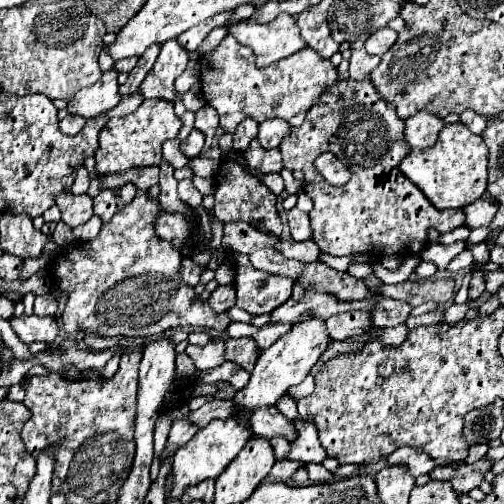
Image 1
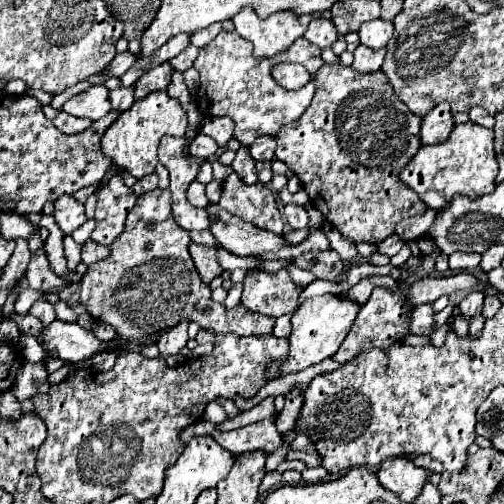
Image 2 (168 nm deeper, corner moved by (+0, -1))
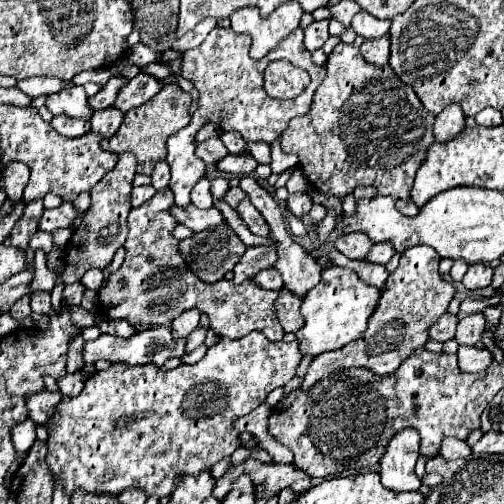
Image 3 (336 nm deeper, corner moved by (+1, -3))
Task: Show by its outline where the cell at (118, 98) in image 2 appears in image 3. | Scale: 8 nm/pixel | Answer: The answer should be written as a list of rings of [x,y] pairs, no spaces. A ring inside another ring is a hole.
[[[108,107],[104,111],[96,111],[94,117],[90,119],[92,133],[98,133],[102,137],[112,137],[118,131],[122,121],[124,121],[124,113],[120,109],[116,109],[116,107]]]

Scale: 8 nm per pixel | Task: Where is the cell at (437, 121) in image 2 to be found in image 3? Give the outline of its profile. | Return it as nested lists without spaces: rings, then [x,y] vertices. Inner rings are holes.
[[[454,103],[454,105],[448,105],[448,107],[436,117],[434,137],[436,137],[436,141],[446,143],[446,141],[454,139],[464,127],[466,127],[464,111],[462,111],[460,103]]]

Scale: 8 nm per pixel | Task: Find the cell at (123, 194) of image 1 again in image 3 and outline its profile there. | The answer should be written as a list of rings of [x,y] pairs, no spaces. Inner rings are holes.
[[[120,153],[116,167],[104,175],[90,191],[92,195],[92,205],[86,211],[80,227],[74,231],[70,237],[70,247],[64,249],[64,265],[60,271],[50,271],[46,265],[46,255],[42,250],[35,252],[34,263],[36,268],[36,279],[32,281],[34,289],[44,289],[52,291],[58,281],[64,285],[76,283],[82,279],[82,275],[96,267],[96,269],[106,269],[110,261],[114,259],[114,253],[124,247],[126,235],[128,235],[128,213],[130,213],[130,191],[132,191],[132,181],[136,175],[136,165],[138,161],[130,153]]]

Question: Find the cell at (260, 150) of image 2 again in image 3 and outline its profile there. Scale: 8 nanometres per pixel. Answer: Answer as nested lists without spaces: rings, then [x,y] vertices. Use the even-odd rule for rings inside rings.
[[[226,155],[224,159],[218,161],[216,169],[242,177],[242,175],[250,175],[256,169],[256,165],[258,163],[252,155]]]

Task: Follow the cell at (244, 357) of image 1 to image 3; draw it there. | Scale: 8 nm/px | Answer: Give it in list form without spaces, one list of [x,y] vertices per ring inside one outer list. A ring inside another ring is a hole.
[[[254,331],[238,341],[220,339],[198,363],[180,365],[172,371],[162,371],[156,365],[130,367],[126,363],[114,363],[106,371],[88,377],[78,397],[62,397],[56,407],[56,415],[48,425],[50,439],[46,455],[54,483],[62,479],[66,495],[78,489],[120,495],[124,489],[138,485],[148,495],[166,497],[182,475],[200,475],[202,469],[212,469],[220,459],[230,457],[240,447],[240,433],[234,429],[234,421],[262,405],[270,391],[284,387],[296,375],[300,361],[298,341],[272,343]]]

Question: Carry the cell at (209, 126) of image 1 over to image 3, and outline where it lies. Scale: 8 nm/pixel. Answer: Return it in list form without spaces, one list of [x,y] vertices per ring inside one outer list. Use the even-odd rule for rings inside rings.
[[[226,131],[220,135],[222,143],[226,145],[226,149],[234,155],[242,155],[242,153],[248,153],[248,147],[246,147],[246,141],[236,133],[236,131]]]

